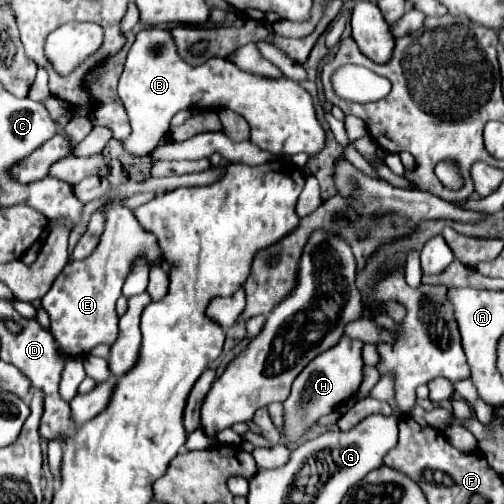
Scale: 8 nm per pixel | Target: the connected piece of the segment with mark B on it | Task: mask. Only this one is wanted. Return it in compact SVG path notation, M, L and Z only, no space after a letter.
M161 27L137 33L119 81L119 97L131 125L131 133L121 139L121 147L135 157L151 153L157 141L167 135L171 117L189 107L197 111L231 109L243 115L251 127L253 145L275 157L291 157L295 153L315 155L325 145L325 133L315 117L311 95L297 81L285 75L275 79L253 75L225 57L211 57L201 65L189 65L179 57L171 31Z

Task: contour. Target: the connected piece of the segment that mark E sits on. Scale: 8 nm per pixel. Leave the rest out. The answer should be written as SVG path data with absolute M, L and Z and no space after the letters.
M113 203L95 251L87 259L65 265L49 293L41 299L41 305L51 319L51 333L67 355L83 357L99 343L111 345L115 341L119 323L119 317L115 317L115 303L121 297L121 287L139 257L143 257L149 267L163 267L161 247L155 235L139 225L131 209Z

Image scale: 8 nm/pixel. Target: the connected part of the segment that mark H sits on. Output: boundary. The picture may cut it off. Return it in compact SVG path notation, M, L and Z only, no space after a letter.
M347 335L329 351L317 355L293 381L289 397L283 401L283 427L281 435L287 445L297 443L309 429L317 425L317 421L329 415L341 401L353 397L361 385L361 347L363 343L357 339L349 339Z

